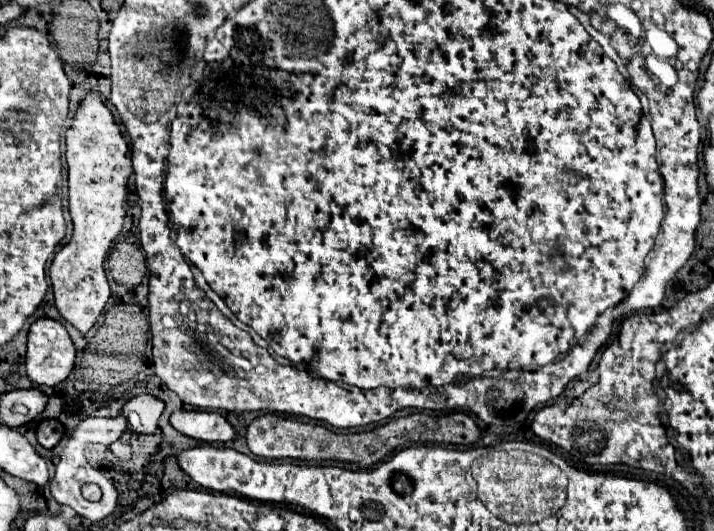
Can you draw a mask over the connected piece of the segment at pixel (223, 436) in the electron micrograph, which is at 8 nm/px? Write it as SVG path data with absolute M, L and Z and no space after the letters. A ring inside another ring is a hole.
M179 410L169 416L169 422L177 432L203 442L227 442L235 436L233 426L217 412Z

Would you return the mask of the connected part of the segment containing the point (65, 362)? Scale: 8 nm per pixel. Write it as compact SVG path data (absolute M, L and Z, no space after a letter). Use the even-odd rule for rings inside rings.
M41 318L37 322L33 322L31 330L29 330L29 344L27 344L27 376L33 384L37 386L57 386L61 384L69 372L75 366L75 346L71 342L71 336L67 334L67 330L49 318Z

